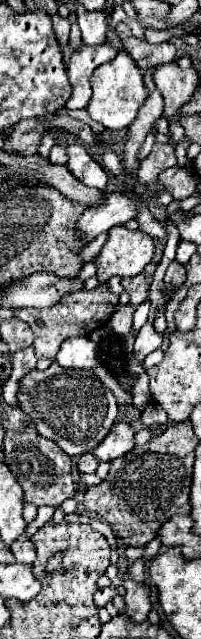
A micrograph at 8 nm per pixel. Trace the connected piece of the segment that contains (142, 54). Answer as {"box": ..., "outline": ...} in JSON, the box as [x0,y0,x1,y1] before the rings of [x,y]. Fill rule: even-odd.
{"box":[115,23,175,69],"outline":[[[119,23],[115,27],[125,51],[135,59],[139,69],[153,69],[157,65],[175,61],[175,47],[173,43],[161,43],[161,45],[151,45],[145,41],[139,41],[131,35],[131,29],[125,23]]]}

